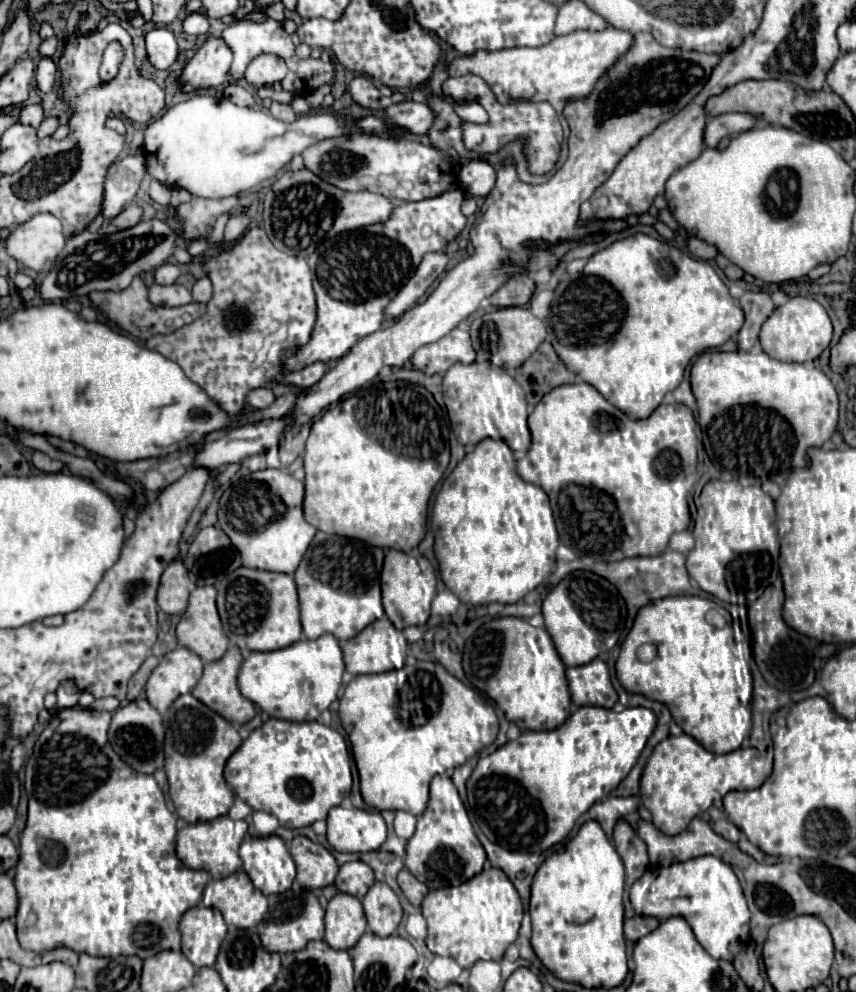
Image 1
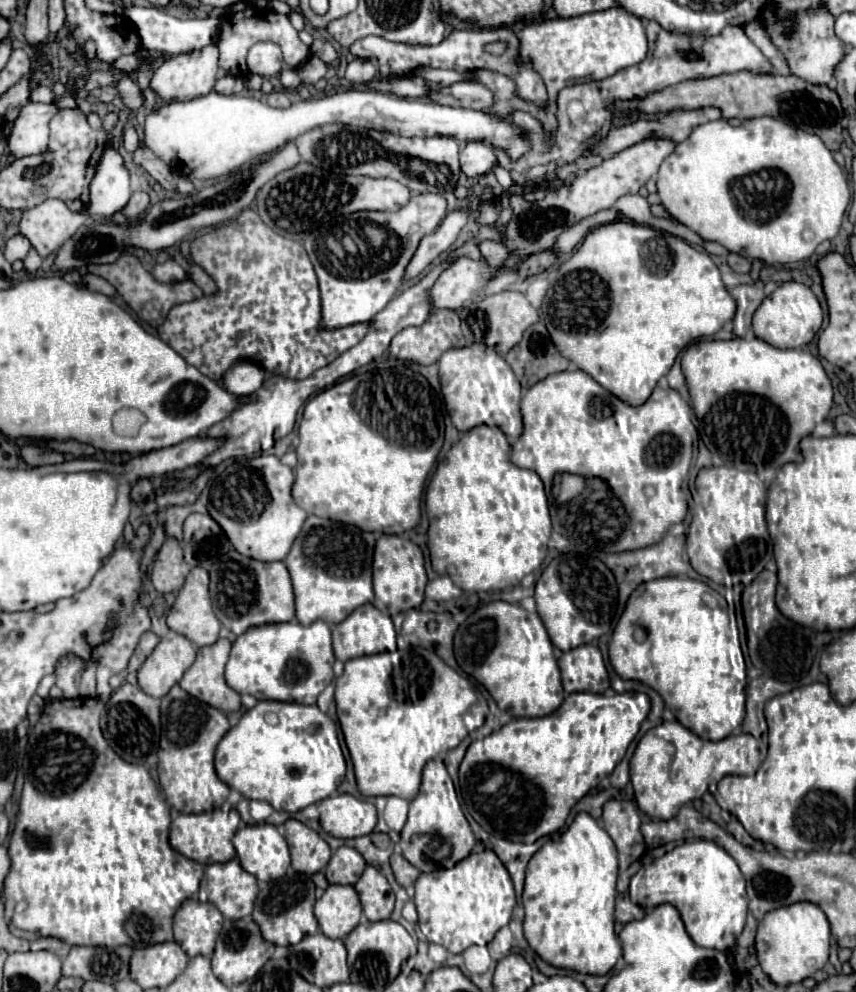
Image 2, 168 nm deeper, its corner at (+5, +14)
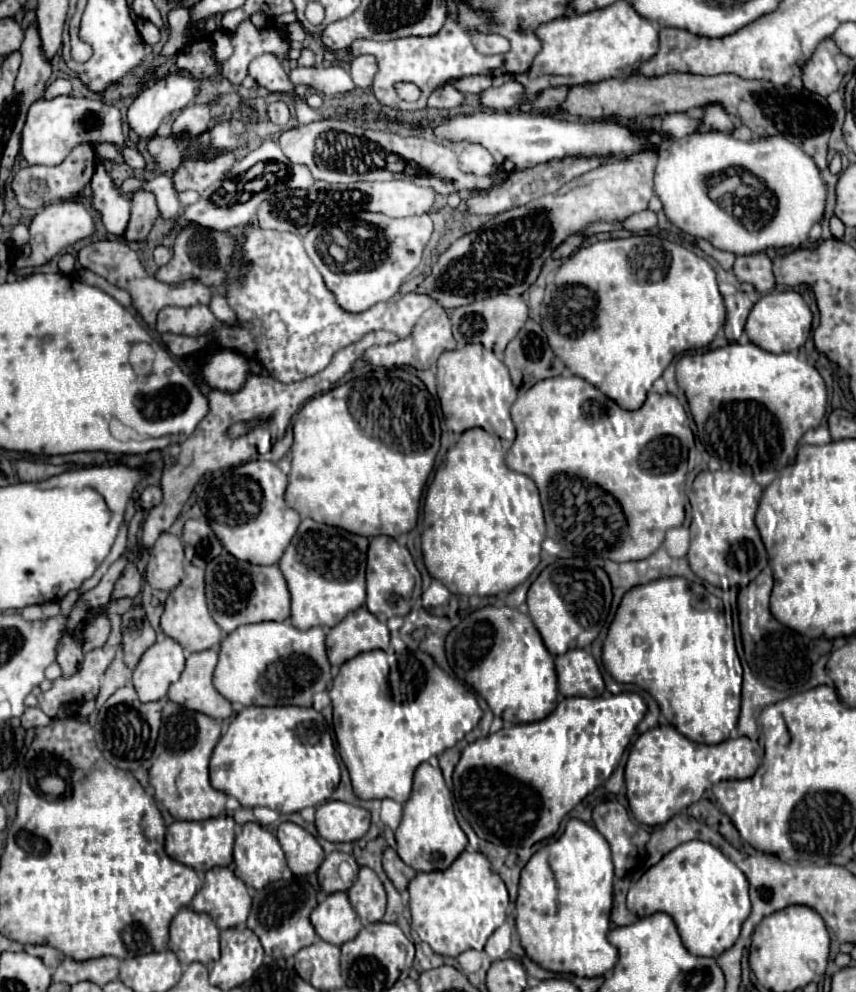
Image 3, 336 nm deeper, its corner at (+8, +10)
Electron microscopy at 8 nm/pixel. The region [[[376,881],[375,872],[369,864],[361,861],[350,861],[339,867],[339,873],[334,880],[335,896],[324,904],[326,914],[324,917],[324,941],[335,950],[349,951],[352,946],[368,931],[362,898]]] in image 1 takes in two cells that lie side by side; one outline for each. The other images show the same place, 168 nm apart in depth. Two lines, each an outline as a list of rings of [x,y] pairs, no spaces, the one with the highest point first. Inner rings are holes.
[[[356,860],[346,862],[339,867],[333,888],[335,892],[345,892],[345,894],[351,894],[362,901],[375,881],[373,868],[361,860]]]
[[[335,892],[335,896],[324,904],[324,941],[335,950],[349,951],[368,931],[362,901],[345,892]]]

